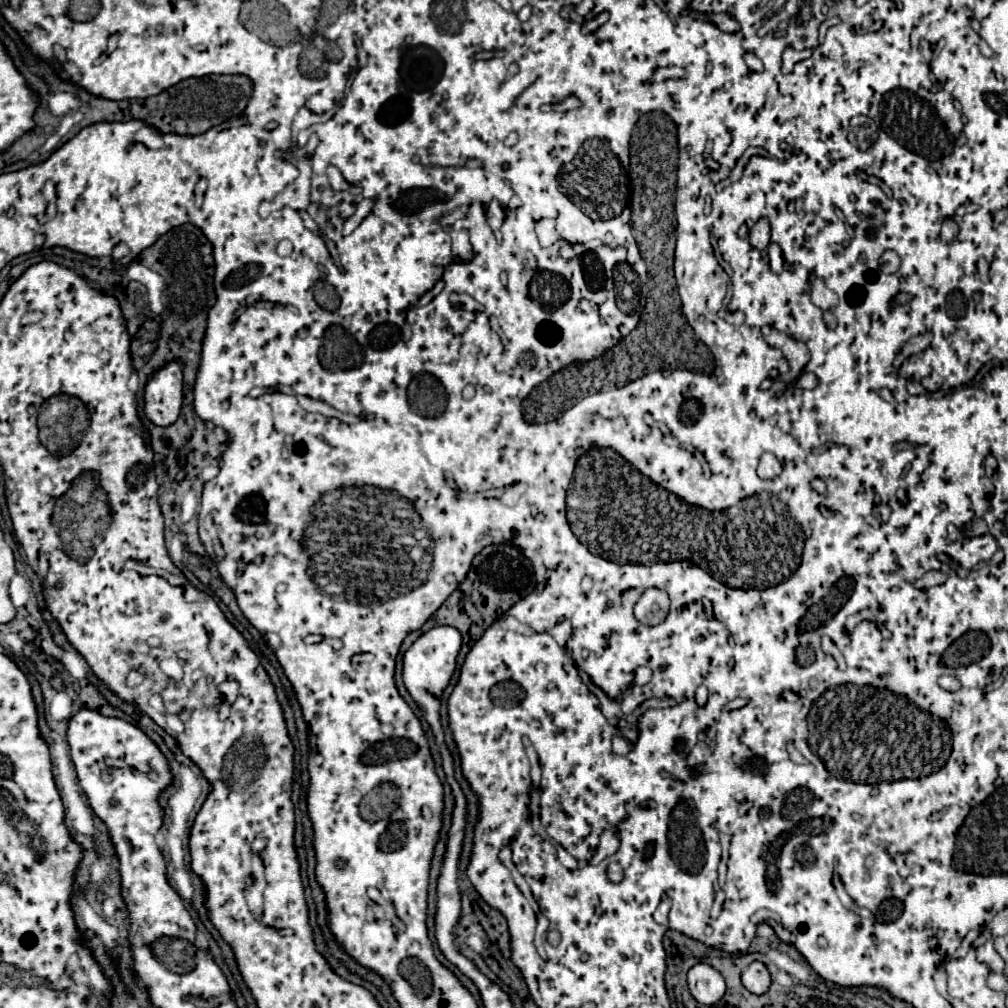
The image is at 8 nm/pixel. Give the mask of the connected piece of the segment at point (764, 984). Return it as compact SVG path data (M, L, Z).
M754 961L742 973L742 985L756 995L762 995L770 987L770 973L762 961Z

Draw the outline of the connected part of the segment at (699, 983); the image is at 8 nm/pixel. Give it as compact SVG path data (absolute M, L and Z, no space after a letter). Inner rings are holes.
M698 963L688 971L688 987L692 997L704 1005L720 1001L726 991L724 977L706 963Z

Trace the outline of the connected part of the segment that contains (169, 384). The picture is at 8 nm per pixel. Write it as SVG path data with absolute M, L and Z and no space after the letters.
M178 363L157 369L144 390L144 411L156 425L170 425L182 408L182 369Z

